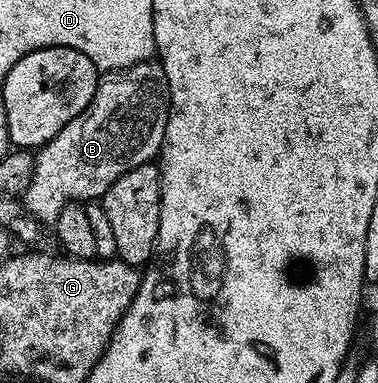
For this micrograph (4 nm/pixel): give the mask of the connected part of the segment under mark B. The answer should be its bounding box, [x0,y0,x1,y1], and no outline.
[21,59,168,225]

